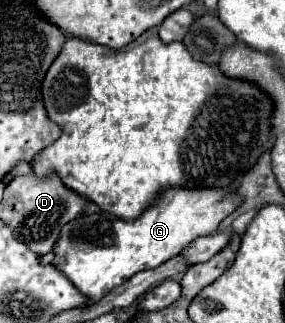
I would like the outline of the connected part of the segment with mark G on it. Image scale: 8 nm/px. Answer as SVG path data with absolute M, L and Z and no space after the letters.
M183 188L161 190L153 206L143 210L137 220L107 220L99 214L77 216L61 230L53 264L89 298L89 304L107 296L115 286L127 282L133 274L157 268L177 256L181 248L199 236L217 232L217 226L239 204L241 194L223 188Z

